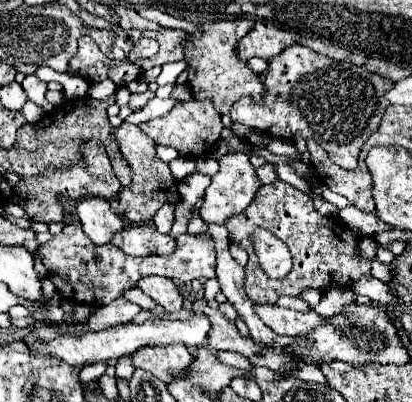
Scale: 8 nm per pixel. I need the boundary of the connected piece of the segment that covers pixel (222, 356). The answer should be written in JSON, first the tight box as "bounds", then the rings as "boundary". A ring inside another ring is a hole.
{"bounds":[216,351,252,371],"boundary":[[[218,351],[216,355],[218,355],[218,359],[220,359],[222,363],[228,363],[228,365],[232,365],[232,367],[240,367],[240,369],[244,369],[244,371],[248,371],[248,367],[252,367],[250,361],[248,361],[242,353],[236,353],[236,351]]]}

